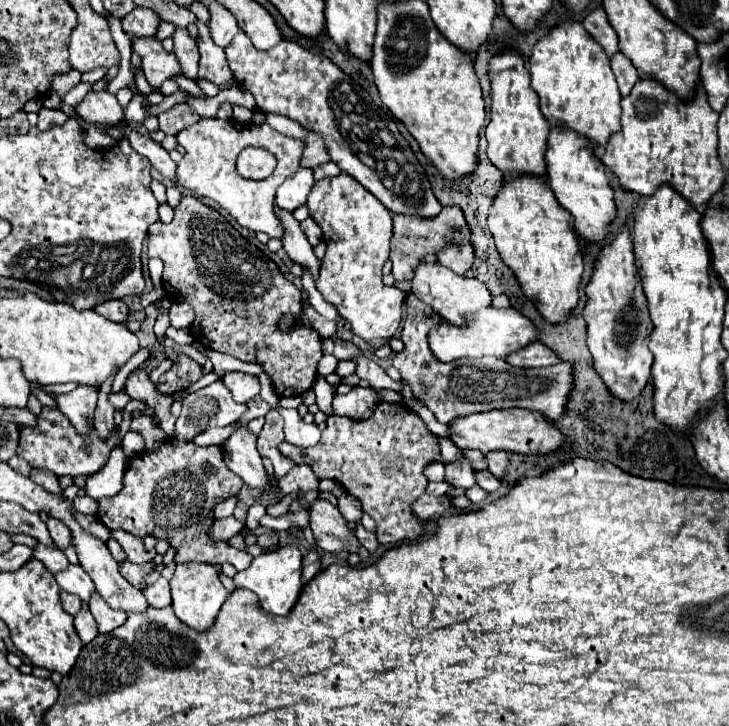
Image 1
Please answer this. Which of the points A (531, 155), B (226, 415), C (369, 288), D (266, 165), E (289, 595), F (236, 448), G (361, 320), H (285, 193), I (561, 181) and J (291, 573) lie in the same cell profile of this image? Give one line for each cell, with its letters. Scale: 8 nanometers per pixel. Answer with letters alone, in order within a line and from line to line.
A
B
C G
D
E J
F
H
I

